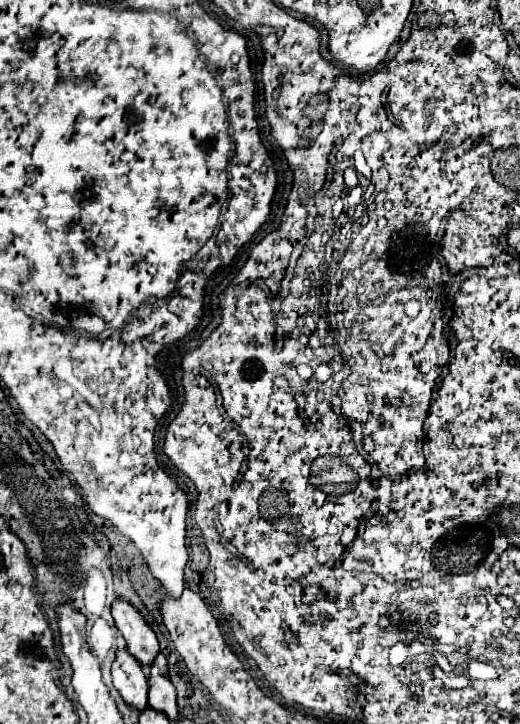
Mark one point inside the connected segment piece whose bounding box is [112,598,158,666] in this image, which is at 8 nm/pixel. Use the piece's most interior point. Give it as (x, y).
(141, 640)

